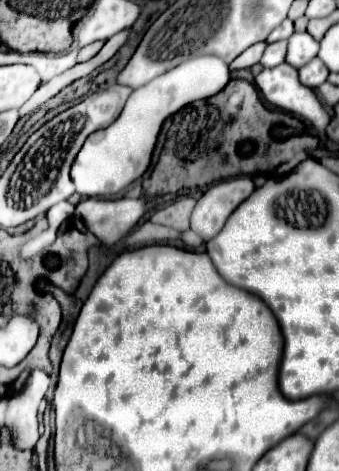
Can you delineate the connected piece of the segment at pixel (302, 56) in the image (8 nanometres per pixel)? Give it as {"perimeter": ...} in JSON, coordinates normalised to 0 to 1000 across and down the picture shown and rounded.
{"perimeter":[[[867,70],[850,83],[844,134],[855,134],[861,142],[885,146],[909,130],[920,130],[932,117],[938,117],[938,87],[920,74],[909,74],[909,70]]]}

